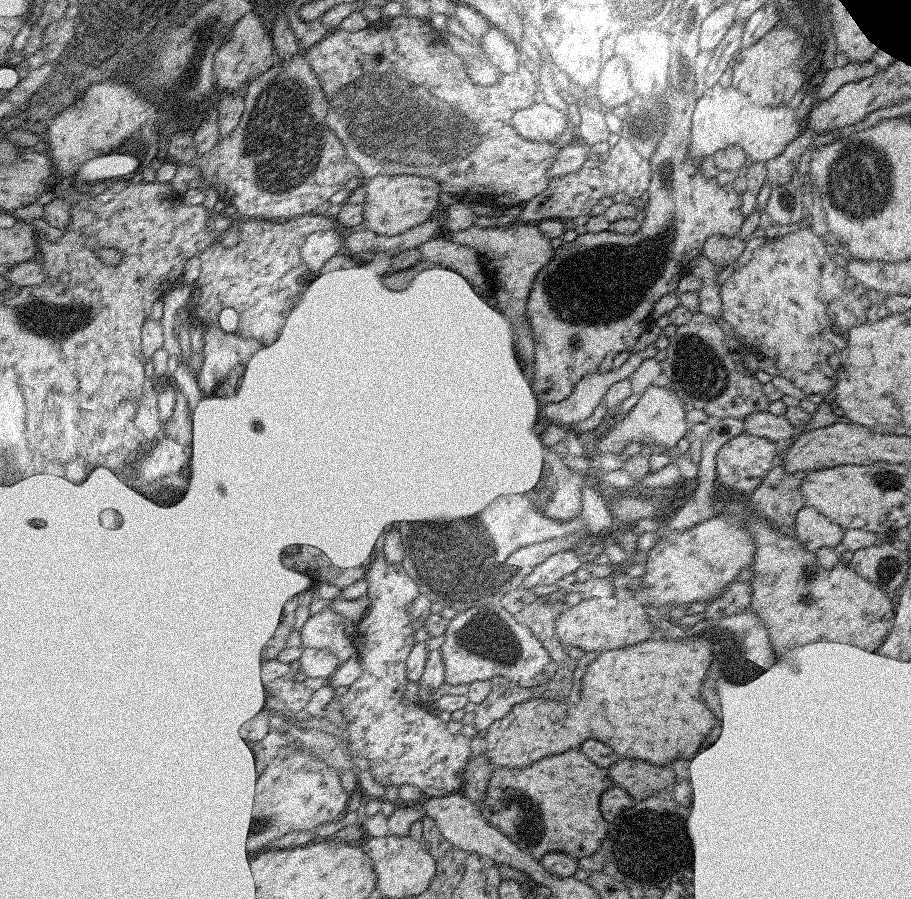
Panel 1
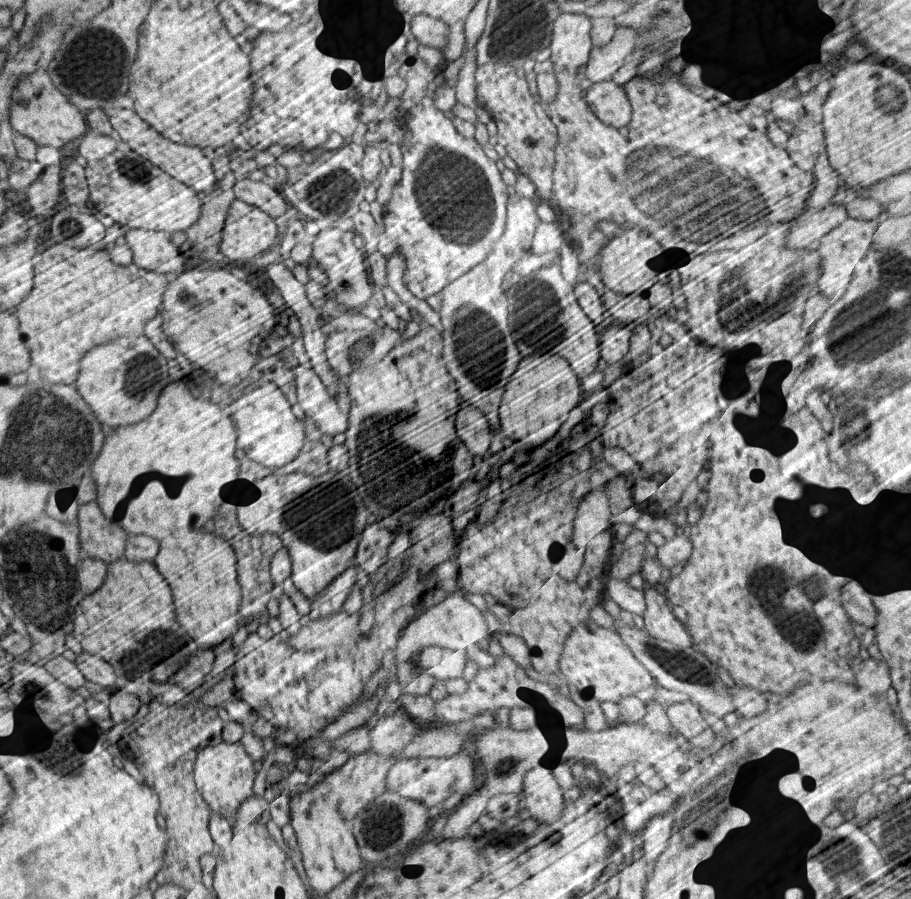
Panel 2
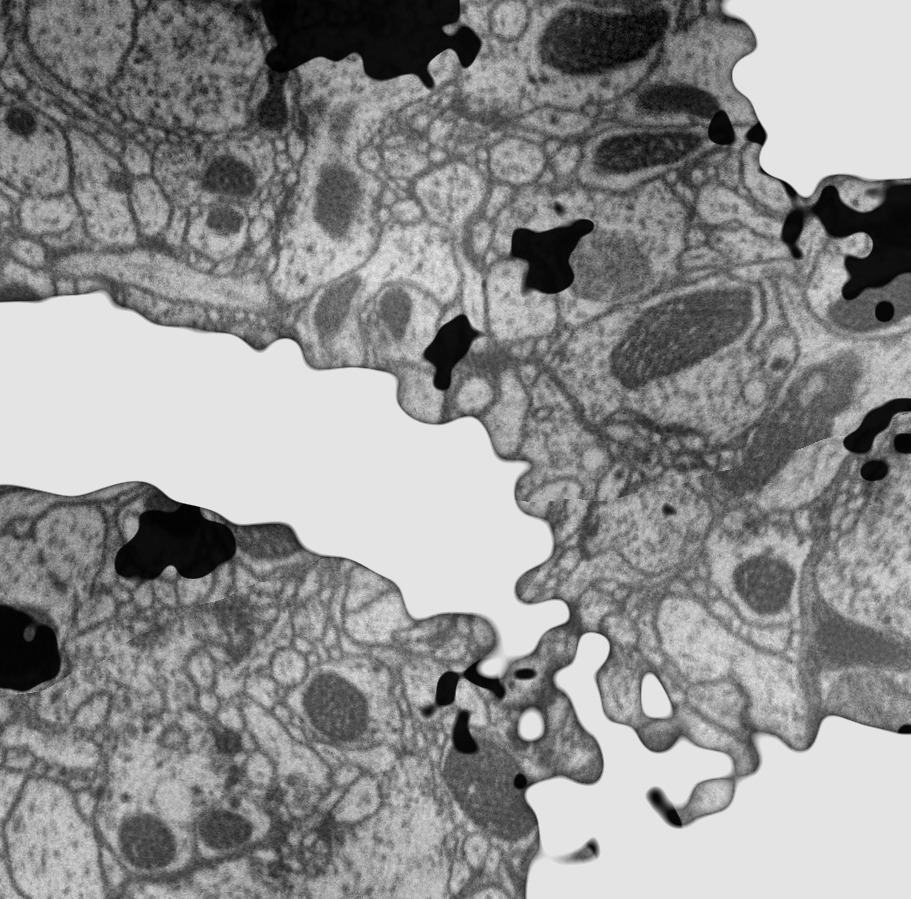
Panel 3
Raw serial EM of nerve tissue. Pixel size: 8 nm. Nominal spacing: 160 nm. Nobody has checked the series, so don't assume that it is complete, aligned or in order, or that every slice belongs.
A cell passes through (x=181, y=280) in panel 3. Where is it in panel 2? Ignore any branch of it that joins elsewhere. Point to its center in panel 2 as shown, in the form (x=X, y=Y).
(x=83, y=300)

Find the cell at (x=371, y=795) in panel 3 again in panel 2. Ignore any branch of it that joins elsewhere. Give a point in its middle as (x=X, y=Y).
(x=542, y=799)

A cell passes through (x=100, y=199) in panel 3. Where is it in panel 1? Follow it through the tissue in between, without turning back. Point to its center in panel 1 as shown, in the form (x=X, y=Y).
(x=851, y=445)

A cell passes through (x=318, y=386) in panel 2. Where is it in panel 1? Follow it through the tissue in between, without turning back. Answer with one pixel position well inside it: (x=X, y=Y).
(x=558, y=566)

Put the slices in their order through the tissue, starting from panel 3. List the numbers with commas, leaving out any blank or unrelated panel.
3, 1, 2

